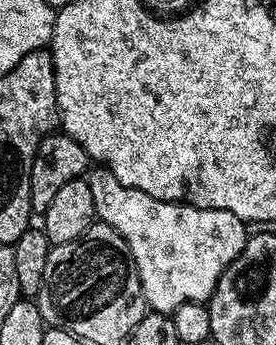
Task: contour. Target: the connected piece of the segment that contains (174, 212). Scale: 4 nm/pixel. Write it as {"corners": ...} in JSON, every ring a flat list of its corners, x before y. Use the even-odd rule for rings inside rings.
{"corners":[[102,166,92,167,86,181,89,190,93,190,96,217,117,230,133,254,143,297,150,311,170,314,177,306,185,306,185,302,211,299,221,274,245,246,249,229,244,221,229,214,229,210,158,200,117,182,114,174]]}

